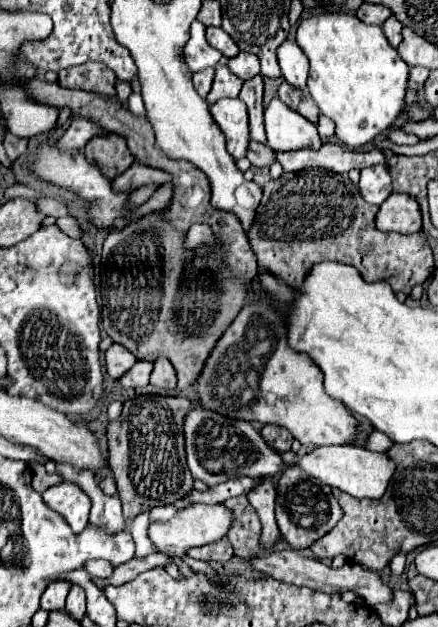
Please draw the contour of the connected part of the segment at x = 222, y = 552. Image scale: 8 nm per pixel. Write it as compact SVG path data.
M225 536L215 543L194 547L188 550L186 554L196 560L216 561L225 564L234 556L234 550Z

